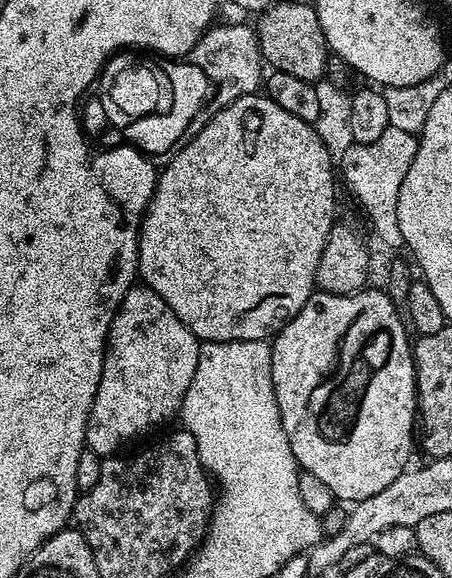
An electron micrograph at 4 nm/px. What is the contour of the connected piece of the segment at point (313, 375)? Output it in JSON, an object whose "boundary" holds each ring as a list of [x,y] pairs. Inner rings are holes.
{"boundary":[[[366,287],[360,293],[347,295],[313,292],[305,306],[278,331],[271,341],[273,347],[271,379],[275,387],[275,399],[279,403],[283,431],[287,431],[287,443],[291,443],[291,451],[295,455],[298,466],[304,472],[316,475],[322,483],[327,483],[327,487],[331,487],[333,496],[338,502],[356,503],[363,499],[371,499],[371,495],[379,495],[379,491],[383,491],[387,483],[395,483],[397,476],[405,472],[410,464],[409,456],[413,453],[413,445],[415,449],[415,414],[418,412],[417,370],[413,367],[411,337],[409,341],[408,335],[405,334],[406,322],[402,314],[395,311],[388,292],[384,288],[373,288]]]}

